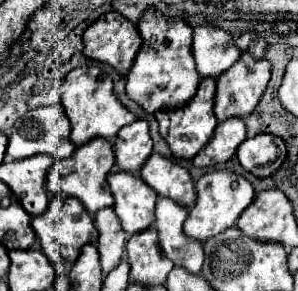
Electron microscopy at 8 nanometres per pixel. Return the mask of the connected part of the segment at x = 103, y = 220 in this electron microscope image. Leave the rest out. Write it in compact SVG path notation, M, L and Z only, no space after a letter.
M105 207L99 213L95 213L95 227L99 231L97 249L101 255L103 273L107 275L125 255L127 233L123 231L113 207Z

